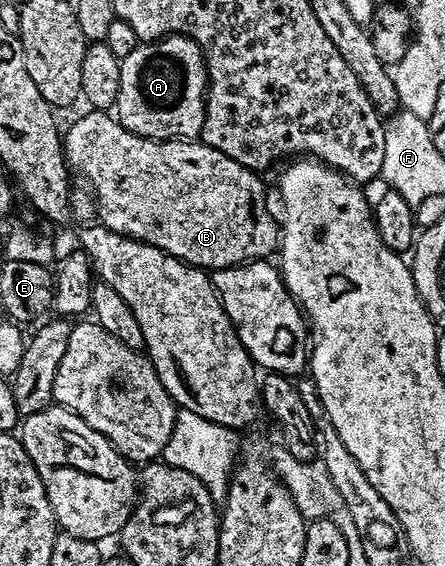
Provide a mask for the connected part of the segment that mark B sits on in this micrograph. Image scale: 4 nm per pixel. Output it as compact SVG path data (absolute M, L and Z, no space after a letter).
M89 109L87 113L82 115L69 130L65 129L63 131L64 161L68 163L75 173L77 170L85 178L81 179L87 183L92 193L96 195L99 225L110 228L127 238L133 238L139 242L150 244L154 248L158 248L162 252L166 252L170 256L188 263L190 266L199 266L205 272L215 272L227 266L242 266L246 262L264 260L277 253L280 240L278 222L277 219L276 222L272 219L272 214L268 211L268 198L264 195L264 182L260 179L263 177L257 171L238 164L238 160L230 160L230 156L218 152L218 148L210 148L205 142L199 140L181 140L179 138L167 140L143 138L141 134L130 132L120 123L120 119L111 113L93 109Z

